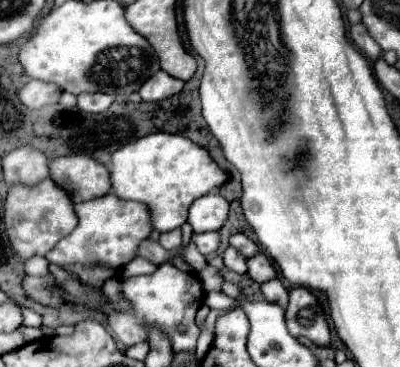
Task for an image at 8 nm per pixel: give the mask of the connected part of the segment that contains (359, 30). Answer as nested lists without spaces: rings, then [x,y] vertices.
[[[359,22],[359,24],[355,24],[355,26],[351,26],[351,40],[353,40],[353,44],[371,60],[371,62],[377,62],[381,56],[383,56],[383,50],[375,44],[375,40],[367,34],[367,30],[365,30],[365,26]]]

